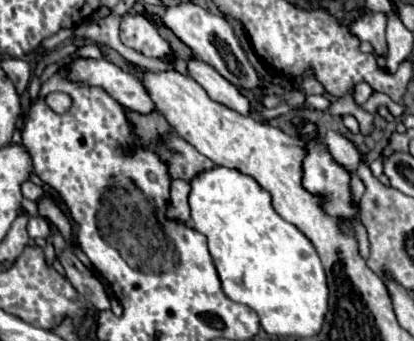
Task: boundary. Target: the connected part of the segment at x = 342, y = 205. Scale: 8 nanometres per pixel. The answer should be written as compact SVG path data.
M305 123L303 131L311 135L307 141L309 155L303 161L303 187L315 195L325 195L325 211L343 217L349 223L355 213L351 207L353 197L349 191L349 173L331 159L327 147L315 143L315 125Z

